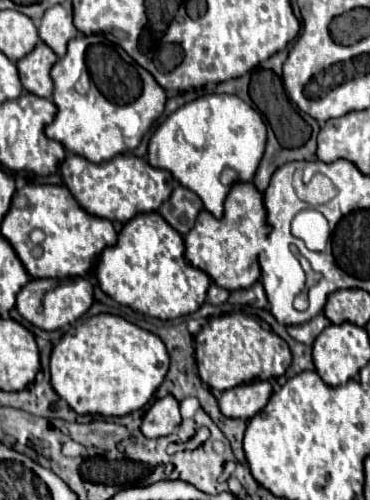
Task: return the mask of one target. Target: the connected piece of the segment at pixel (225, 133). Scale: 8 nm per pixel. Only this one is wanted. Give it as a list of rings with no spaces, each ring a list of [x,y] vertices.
[[[209,94],[183,104],[153,132],[147,160],[153,168],[169,170],[181,186],[193,190],[203,200],[207,212],[221,218],[223,202],[229,192],[219,180],[221,172],[233,168],[241,182],[251,182],[263,158],[265,142],[267,126],[255,108],[235,94]]]

